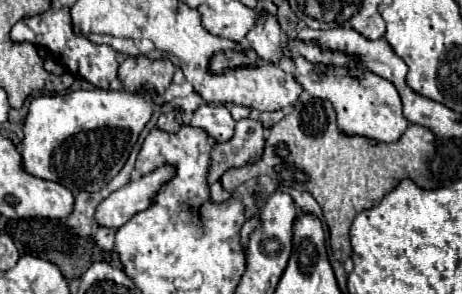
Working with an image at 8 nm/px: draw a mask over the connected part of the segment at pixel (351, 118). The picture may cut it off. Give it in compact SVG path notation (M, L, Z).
M298 58L296 80L314 98L328 98L334 104L338 114L338 128L344 134L358 134L378 142L396 142L410 124L402 114L402 100L394 84L372 72L364 72L364 80L356 80L346 76L344 70L334 70L324 64L310 64L304 58Z

